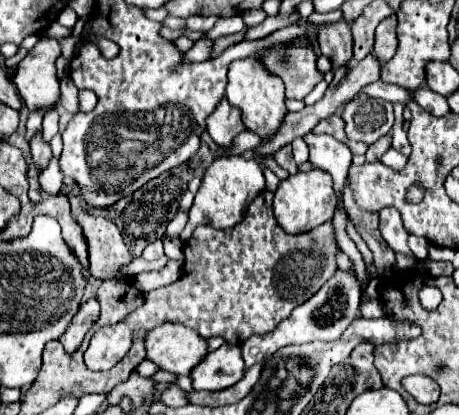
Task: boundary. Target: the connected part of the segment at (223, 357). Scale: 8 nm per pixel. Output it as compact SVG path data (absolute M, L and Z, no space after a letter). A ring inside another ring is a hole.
M222 344L218 350L208 352L204 360L192 368L194 390L224 390L244 376L244 360L240 346Z

